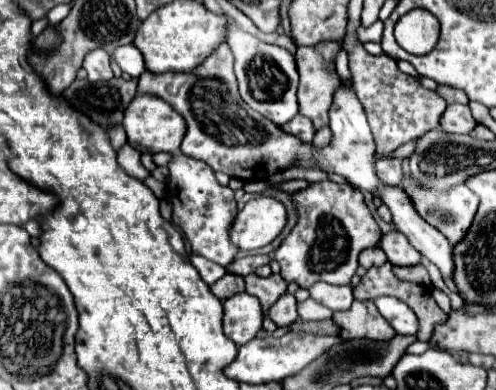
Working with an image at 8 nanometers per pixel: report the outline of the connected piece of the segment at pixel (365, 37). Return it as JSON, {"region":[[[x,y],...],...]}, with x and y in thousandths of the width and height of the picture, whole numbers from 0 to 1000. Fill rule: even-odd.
{"region":[[[770,51],[754,56],[754,67],[746,67],[746,72],[738,72],[738,77],[730,77],[730,67],[726,67],[726,72],[722,72],[722,97],[726,97],[726,108],[730,108],[730,113],[734,113],[734,108],[766,108],[766,97],[770,97],[770,72],[774,72]]]}

